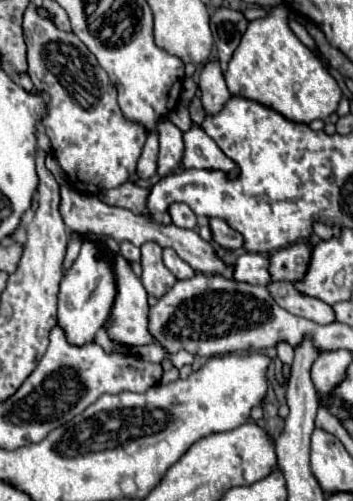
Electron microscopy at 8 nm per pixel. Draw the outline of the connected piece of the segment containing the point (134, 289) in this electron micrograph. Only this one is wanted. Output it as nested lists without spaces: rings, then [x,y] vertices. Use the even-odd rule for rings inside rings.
[[[88,235],[88,239],[100,239],[104,243],[104,249],[108,253],[114,255],[114,271],[116,271],[116,299],[114,299],[114,307],[112,307],[112,321],[108,327],[108,335],[114,343],[124,343],[130,347],[138,347],[138,345],[150,345],[156,343],[152,333],[148,331],[148,313],[150,313],[150,305],[148,305],[148,293],[142,285],[142,281],[132,273],[130,265],[122,259],[120,251],[118,251],[118,243],[114,239],[106,239],[106,237],[98,237],[98,235]]]

